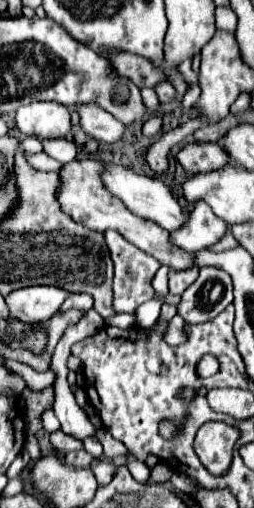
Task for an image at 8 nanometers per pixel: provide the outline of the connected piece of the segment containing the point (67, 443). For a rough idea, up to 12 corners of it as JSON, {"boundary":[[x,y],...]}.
{"boundary":[[57,430],[51,444],[57,452],[79,450],[81,440]]}

